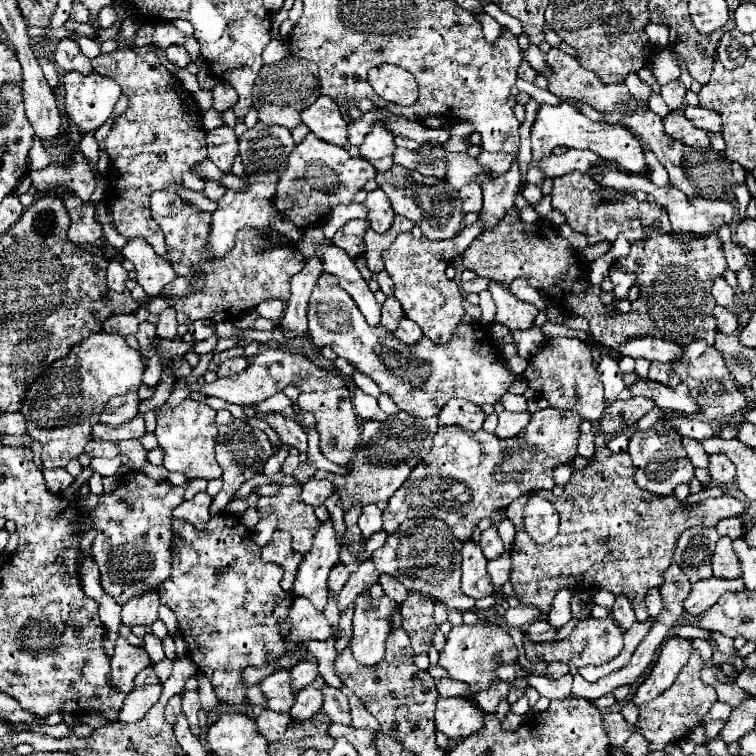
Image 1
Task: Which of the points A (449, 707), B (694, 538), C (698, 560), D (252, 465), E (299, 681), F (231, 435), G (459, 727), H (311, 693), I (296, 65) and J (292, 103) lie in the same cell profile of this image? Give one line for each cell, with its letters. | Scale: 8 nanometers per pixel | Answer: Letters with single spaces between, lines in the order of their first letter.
A G
B C
D F
E
H
I J

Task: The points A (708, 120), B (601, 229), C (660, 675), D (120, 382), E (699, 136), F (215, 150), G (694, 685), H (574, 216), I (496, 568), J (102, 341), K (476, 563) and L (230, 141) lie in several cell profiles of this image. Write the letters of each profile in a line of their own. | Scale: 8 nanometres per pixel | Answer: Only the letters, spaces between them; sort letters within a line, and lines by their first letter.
A
B H
C
D J
E
F L
G
I
K

